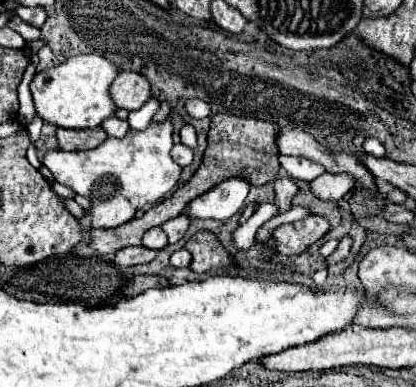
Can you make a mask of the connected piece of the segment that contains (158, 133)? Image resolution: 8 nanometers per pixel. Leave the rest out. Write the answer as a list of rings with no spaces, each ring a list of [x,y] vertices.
[[[171,121],[161,125],[151,123],[145,131],[131,129],[123,139],[107,137],[99,147],[89,151],[47,151],[43,165],[53,173],[55,181],[71,187],[79,195],[91,195],[93,207],[89,211],[93,227],[119,227],[135,217],[137,209],[153,205],[171,191],[175,191],[181,167],[171,159]]]

